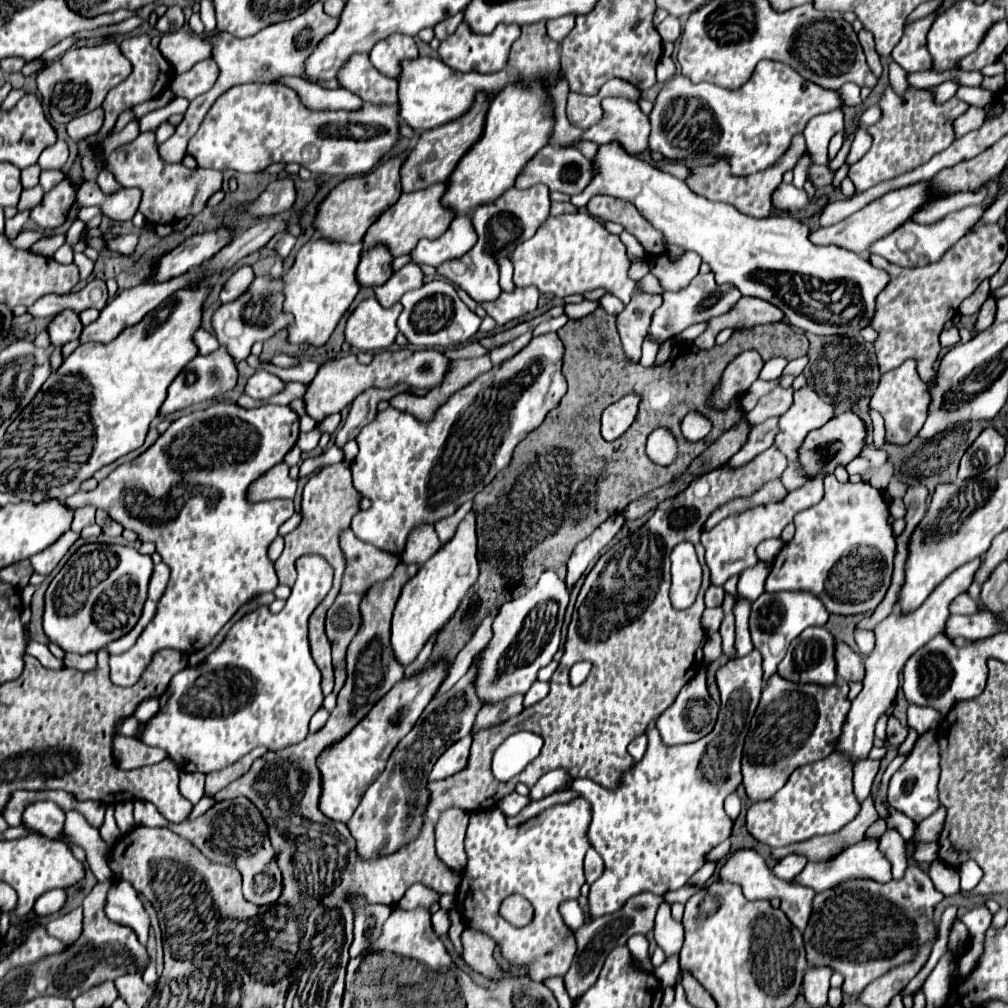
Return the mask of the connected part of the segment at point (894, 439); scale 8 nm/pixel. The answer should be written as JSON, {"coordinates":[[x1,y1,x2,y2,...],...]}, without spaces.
{"coordinates":[[907,359,895,371,881,375,879,387,871,397,871,409,881,413,881,417,885,419,885,443,899,445,899,447,911,443,911,439,919,433,919,429,927,419,929,403,931,403,929,387,923,387,923,381,917,375,915,359]]}

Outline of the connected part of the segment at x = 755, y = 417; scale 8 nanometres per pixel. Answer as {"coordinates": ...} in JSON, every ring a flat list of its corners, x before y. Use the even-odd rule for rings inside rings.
{"coordinates":[[777,385,771,393,767,393,759,399,759,403,753,407,753,411,747,413,747,419,749,419,749,423,757,425,769,417,783,415,791,405,793,405,793,387,783,389,781,385]]}

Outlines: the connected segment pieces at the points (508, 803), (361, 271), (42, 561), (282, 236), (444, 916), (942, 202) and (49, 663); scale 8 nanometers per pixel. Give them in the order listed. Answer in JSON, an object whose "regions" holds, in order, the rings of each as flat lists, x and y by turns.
{"regions":[[[509,793,507,797,503,797,503,799,499,801,499,809,503,811,505,817,513,817,513,815,517,815,527,803,529,803,529,797,521,797,521,795,517,795,517,793]],[[375,245,373,249,367,249,361,257,361,263,357,267,357,281,363,287,375,287,385,283,393,275,393,255,387,247]],[[65,531,51,547,47,547,45,551,41,551,41,553,37,553,37,555,31,557,33,569,35,569,37,573,41,573,41,575,49,575,49,573,55,569,55,565,61,561,61,557,69,551,69,547,71,547,77,539,79,539,77,533]],[[279,233,275,235,266,247,274,250,281,258,287,257,296,243,296,238,290,233]],[[439,909,435,915,433,915,433,927,435,927,435,933,437,935,445,935,451,927,451,919,449,919,449,913,445,909]],[[985,189,979,191,979,193,969,193,969,191,959,191,959,193,953,193,953,195,947,195,931,205,927,205,925,209,921,209,919,213,913,215,913,221,917,223,935,223,939,219,943,219,945,215,957,211,959,207,967,207,967,205,977,205,985,199]],[[33,641,33,643,29,645,29,655,33,655,35,659,39,659,39,663,41,663,43,667,51,667,51,669,63,667,63,661,57,659,57,657,53,657,51,651,47,649,47,645,43,645,43,643]]]}

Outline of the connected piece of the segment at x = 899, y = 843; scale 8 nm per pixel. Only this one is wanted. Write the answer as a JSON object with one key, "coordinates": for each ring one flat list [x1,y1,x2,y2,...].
{"coordinates":[[887,829,879,841,879,849,891,862,893,879,901,879,907,868,906,850,902,836,894,829]]}

